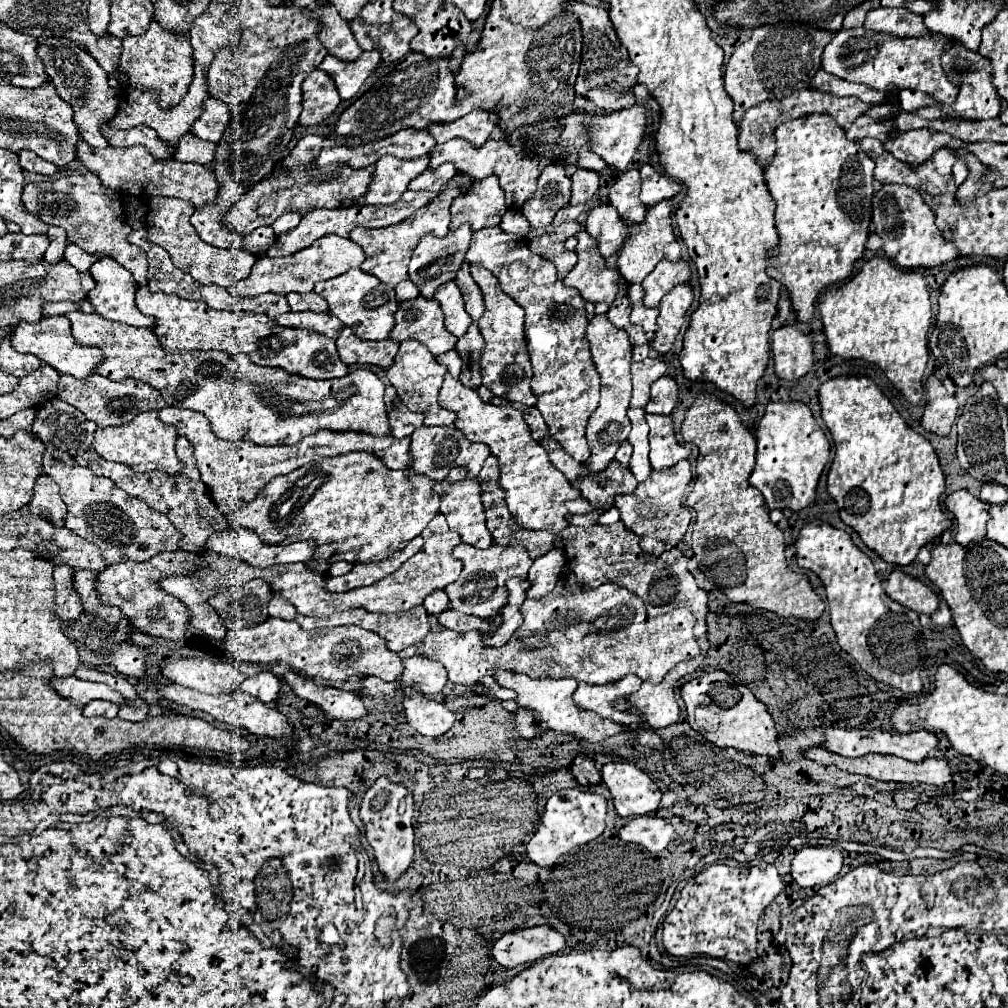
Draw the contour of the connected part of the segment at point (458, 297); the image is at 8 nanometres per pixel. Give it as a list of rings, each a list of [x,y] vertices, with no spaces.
[[[454,281],[442,283],[442,285],[436,289],[434,299],[436,299],[436,301],[440,303],[440,307],[442,307],[446,329],[448,329],[454,337],[462,337],[462,333],[466,333],[466,329],[472,325],[472,317],[466,313],[464,301],[462,301],[462,293],[456,289]]]

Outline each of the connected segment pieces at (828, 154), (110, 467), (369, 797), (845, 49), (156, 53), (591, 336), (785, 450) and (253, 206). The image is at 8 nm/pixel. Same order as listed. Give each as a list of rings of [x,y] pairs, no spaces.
[[[812,113],[774,131],[776,153],[764,175],[770,195],[776,201],[776,231],[780,243],[778,255],[768,257],[768,273],[784,283],[798,321],[810,321],[816,297],[832,283],[852,273],[856,259],[864,255],[864,243],[870,229],[872,201],[872,169],[874,161],[860,149],[858,141],[850,141],[846,131],[824,113]]]
[[[178,437],[176,441],[176,453],[178,459],[182,461],[182,469],[176,475],[170,475],[166,471],[150,471],[150,473],[136,473],[130,465],[124,463],[114,463],[114,461],[106,461],[102,459],[94,449],[86,451],[84,455],[76,457],[78,465],[86,465],[90,467],[96,475],[108,477],[112,479],[120,489],[124,489],[128,495],[140,497],[144,499],[152,509],[158,509],[162,513],[166,513],[170,517],[170,521],[174,523],[174,527],[178,527],[178,531],[182,533],[180,540],[180,550],[190,551],[193,553],[201,553],[204,550],[204,541],[209,538],[210,533],[214,531],[224,531],[228,529],[228,521],[226,517],[222,517],[222,513],[218,511],[218,507],[212,503],[204,481],[200,479],[200,471],[196,467],[196,459],[194,459],[194,447],[186,437]]]
[[[378,777],[366,791],[360,805],[360,819],[366,825],[366,839],[374,849],[380,871],[390,879],[398,879],[414,857],[414,829],[412,829],[414,797],[402,783],[392,783],[388,777]]]
[[[864,27],[842,29],[834,33],[832,41],[824,47],[822,53],[822,69],[844,81],[870,85],[876,91],[886,91],[890,87],[896,89],[916,89],[932,95],[942,103],[954,103],[958,91],[954,91],[952,83],[946,79],[946,73],[940,67],[942,49],[948,47],[948,37],[940,35],[940,41],[930,37],[920,39],[900,39],[888,33],[870,33]]]
[[[156,21],[150,23],[148,33],[140,37],[126,37],[122,39],[122,55],[118,71],[126,79],[126,87],[140,89],[140,91],[158,91],[160,109],[176,107],[182,97],[186,95],[192,75],[194,75],[194,59],[192,59],[192,45],[188,37],[178,37],[166,29],[162,29]]]
[[[594,315],[586,333],[588,333],[588,343],[590,343],[590,353],[592,353],[596,371],[600,373],[600,383],[602,383],[598,409],[590,415],[588,425],[586,425],[586,439],[588,439],[588,447],[592,451],[586,465],[592,473],[598,473],[598,471],[608,467],[608,463],[614,459],[618,445],[624,443],[628,433],[630,433],[630,421],[626,417],[630,393],[632,393],[632,385],[630,385],[630,337],[626,331],[616,329],[606,315]]]
[[[770,401],[766,405],[766,413],[760,419],[760,425],[756,429],[756,465],[750,473],[750,485],[756,487],[770,509],[792,509],[800,511],[814,503],[816,485],[820,479],[820,473],[830,457],[830,443],[824,435],[824,431],[818,427],[812,411],[802,401]]]
[[[306,135],[298,141],[298,145],[290,151],[290,155],[284,159],[286,167],[290,167],[290,173],[286,173],[286,177],[282,177],[282,181],[274,181],[274,185],[254,185],[240,201],[236,201],[230,211],[224,215],[222,223],[238,233],[240,237],[248,235],[250,231],[254,231],[256,227],[262,225],[272,225],[280,215],[294,211],[300,215],[306,215],[308,211],[326,207],[326,209],[334,209],[344,205],[344,201],[348,203],[350,199],[358,199],[362,197],[362,193],[366,193],[366,185],[370,181],[370,173],[372,167],[366,169],[350,169],[348,165],[326,165],[322,169],[302,169],[302,165],[306,165],[306,161],[312,161],[318,155],[318,149],[322,149],[322,145],[354,145],[352,139],[340,139],[340,137],[318,137],[318,135]]]

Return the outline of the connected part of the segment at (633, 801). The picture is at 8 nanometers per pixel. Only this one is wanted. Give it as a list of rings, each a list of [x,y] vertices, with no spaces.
[[[626,761],[606,763],[600,769],[600,775],[620,817],[638,817],[658,809],[662,793],[656,783],[636,765]]]

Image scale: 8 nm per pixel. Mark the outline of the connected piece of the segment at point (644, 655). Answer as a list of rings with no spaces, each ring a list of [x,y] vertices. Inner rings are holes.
[[[569,570],[559,579],[556,589],[546,597],[534,601],[526,599],[520,607],[522,611],[522,625],[512,633],[510,641],[502,647],[488,647],[482,643],[480,631],[456,633],[452,629],[442,629],[438,633],[428,633],[426,641],[414,645],[414,653],[438,661],[446,667],[450,681],[458,685],[474,685],[486,675],[494,675],[498,669],[508,669],[514,673],[524,673],[528,677],[550,677],[550,679],[564,679],[574,677],[576,681],[592,683],[592,685],[610,685],[620,681],[626,675],[636,675],[648,683],[660,683],[664,675],[684,659],[692,659],[700,653],[698,643],[692,635],[692,627],[696,623],[694,615],[688,609],[674,609],[670,613],[650,617],[640,597],[630,593],[618,585],[602,585],[594,591],[582,593],[582,582],[578,582],[573,571]]]

